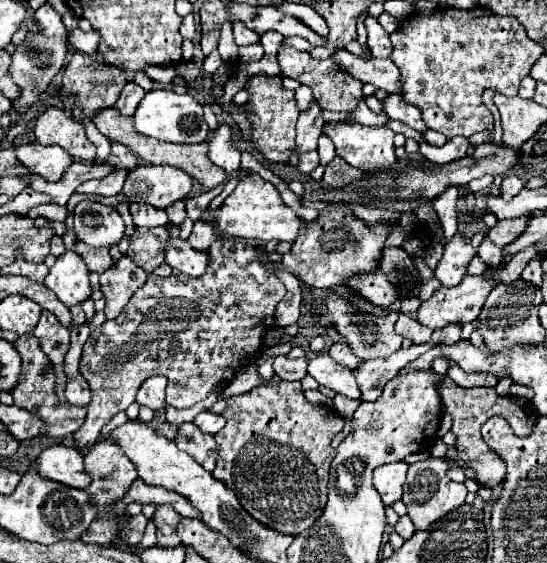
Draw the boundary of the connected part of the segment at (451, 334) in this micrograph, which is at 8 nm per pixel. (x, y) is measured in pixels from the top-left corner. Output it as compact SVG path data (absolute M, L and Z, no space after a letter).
M449 324L445 328L433 331L429 346L439 342L457 342L457 340L461 340L461 324Z

